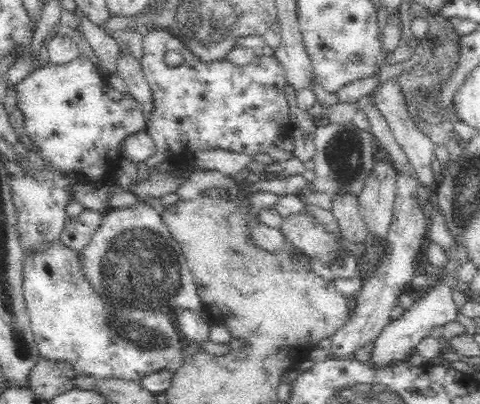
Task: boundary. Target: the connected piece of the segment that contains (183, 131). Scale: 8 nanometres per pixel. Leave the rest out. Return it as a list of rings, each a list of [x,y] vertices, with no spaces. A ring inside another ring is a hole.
[[[152,22],[143,36],[143,56],[140,64],[154,97],[154,110],[146,131],[155,142],[156,150],[146,159],[148,170],[156,168],[160,162],[172,156],[186,156],[206,148],[221,148],[254,156],[269,152],[278,138],[292,136],[294,124],[284,97],[285,72],[275,55],[266,56],[258,53],[251,64],[240,67],[224,58],[204,63],[193,55],[183,40],[179,40],[174,30],[167,28],[167,25]],[[171,50],[180,52],[183,56],[182,65],[171,67],[167,64],[164,55]]]

